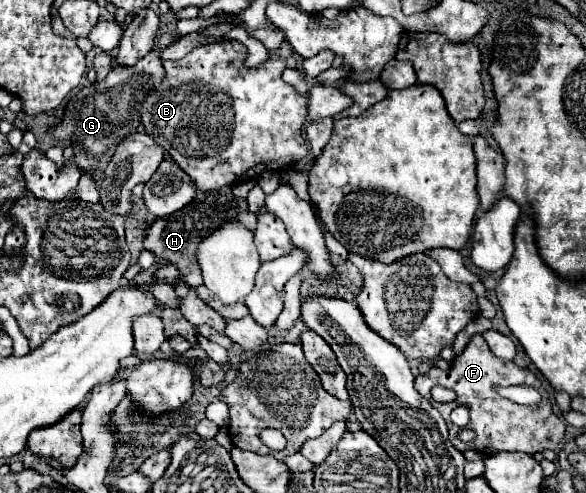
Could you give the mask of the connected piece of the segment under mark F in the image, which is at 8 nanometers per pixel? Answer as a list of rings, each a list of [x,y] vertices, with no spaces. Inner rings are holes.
[[[474,335],[470,339],[470,343],[466,345],[466,349],[462,351],[462,355],[458,355],[452,361],[452,367],[448,371],[442,371],[438,367],[432,367],[428,373],[416,377],[416,389],[422,397],[434,401],[430,397],[430,389],[436,385],[444,385],[456,391],[458,399],[454,403],[434,403],[436,409],[442,413],[442,417],[448,423],[448,433],[450,433],[450,443],[458,449],[474,449],[480,451],[482,455],[490,455],[490,453],[498,453],[498,451],[522,451],[522,453],[542,453],[544,449],[552,449],[556,451],[562,445],[564,439],[564,431],[566,431],[566,423],[564,419],[560,419],[558,415],[554,415],[550,399],[546,389],[542,387],[542,383],[534,377],[532,371],[518,367],[512,361],[512,367],[506,367],[506,361],[498,359],[496,355],[492,355],[492,351],[488,349],[486,341],[482,335]],[[508,385],[532,385],[542,393],[542,401],[538,403],[536,411],[532,407],[526,405],[518,405],[512,403],[508,399],[502,399],[494,387],[508,387]],[[454,407],[468,407],[470,409],[470,423],[466,425],[468,429],[472,429],[476,433],[476,439],[472,443],[464,443],[456,439],[456,425],[452,425],[450,421],[450,413]]]

